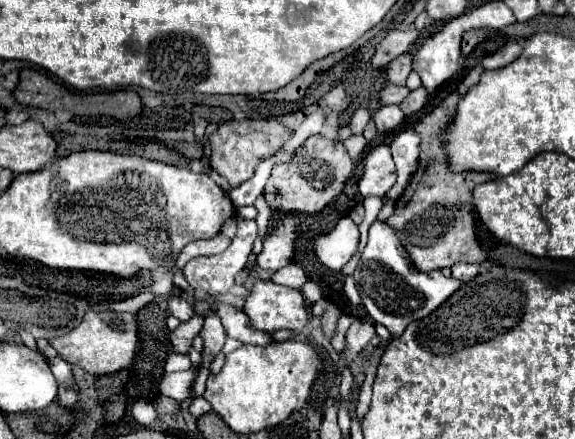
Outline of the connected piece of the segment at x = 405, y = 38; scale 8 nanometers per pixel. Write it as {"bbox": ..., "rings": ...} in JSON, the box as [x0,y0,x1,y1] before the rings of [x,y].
{"bbox":[371,30,417,68],"rings":[[[391,30],[379,44],[375,56],[371,58],[373,66],[377,68],[385,68],[389,66],[397,56],[401,56],[403,52],[407,52],[409,44],[417,38],[417,30],[409,30],[409,32],[399,32],[399,30]]]}

